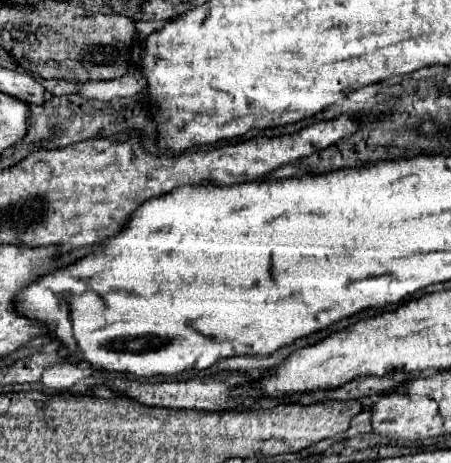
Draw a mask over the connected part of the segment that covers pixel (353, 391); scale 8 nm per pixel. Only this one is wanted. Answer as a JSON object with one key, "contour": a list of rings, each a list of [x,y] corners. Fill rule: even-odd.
{"contour":[[[393,372],[391,376],[361,376],[355,378],[351,382],[347,382],[341,388],[335,390],[317,390],[317,392],[309,392],[313,396],[317,396],[319,400],[325,398],[337,398],[337,400],[349,400],[349,398],[375,398],[377,394],[393,388],[395,384],[403,382],[407,378],[407,374],[403,372]]]}

